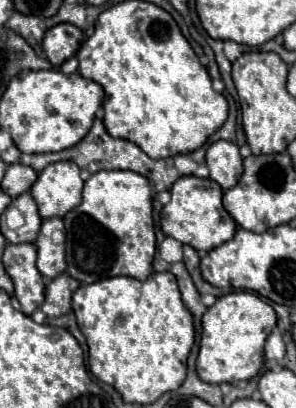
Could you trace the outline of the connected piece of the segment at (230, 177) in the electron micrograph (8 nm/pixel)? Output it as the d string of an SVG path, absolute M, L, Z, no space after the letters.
M215 141L207 149L207 167L211 173L209 177L225 191L235 187L243 175L243 157L239 155L239 147L231 141Z

